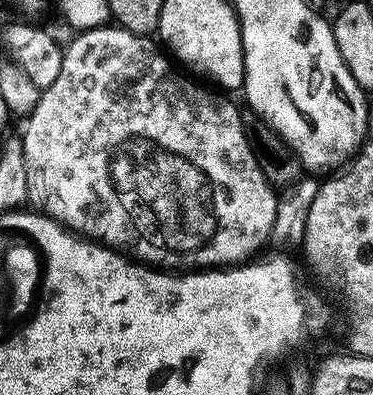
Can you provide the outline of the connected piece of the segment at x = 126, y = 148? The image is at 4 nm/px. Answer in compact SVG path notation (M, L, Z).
M105 24L103 26L95 26L93 30L85 30L75 35L76 39L73 40L69 46L64 50L64 59L62 60L62 72L58 72L58 80L54 80L54 84L50 84L50 88L42 91L37 106L33 108L31 114L27 115L26 122L28 127L22 131L24 140L24 155L26 156L26 192L28 193L27 205L33 211L43 212L56 222L62 223L63 226L68 227L73 234L81 235L91 241L101 243L105 246L112 247L113 250L120 251L125 256L131 256L133 259L139 260L153 268L183 268L185 271L191 272L197 268L227 268L240 263L245 260L251 259L257 253L256 249L263 244L264 241L269 241L272 225L275 222L276 203L278 199L277 191L274 192L273 183L269 182L267 176L264 174L264 168L261 159L256 159L256 154L252 151L252 146L248 143L248 134L244 131L244 122L240 119L240 110L231 102L228 97L223 93L217 92L215 89L207 90L204 86L199 86L196 81L191 77L183 78L178 71L177 67L170 61L169 55L151 37L137 36L130 33L115 24Z

